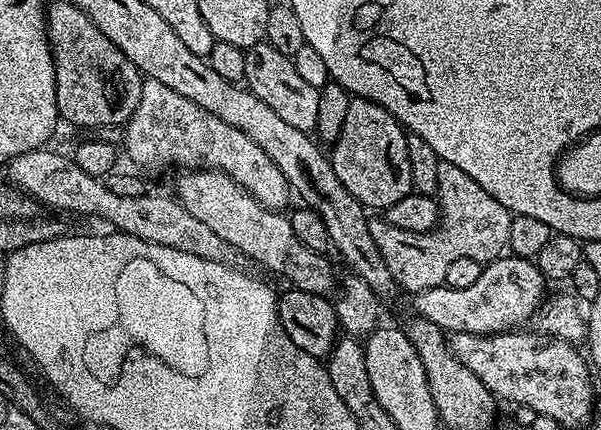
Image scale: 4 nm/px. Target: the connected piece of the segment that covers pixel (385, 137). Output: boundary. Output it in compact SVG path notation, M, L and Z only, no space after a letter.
M351 97L341 133L330 146L329 156L337 179L368 210L385 211L397 199L408 197L411 186L409 151L406 149L406 137L402 125L395 120L394 113L385 111L377 103L364 97Z

